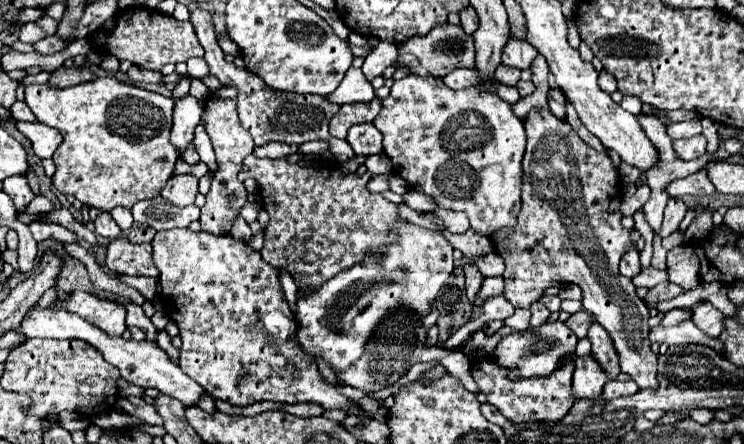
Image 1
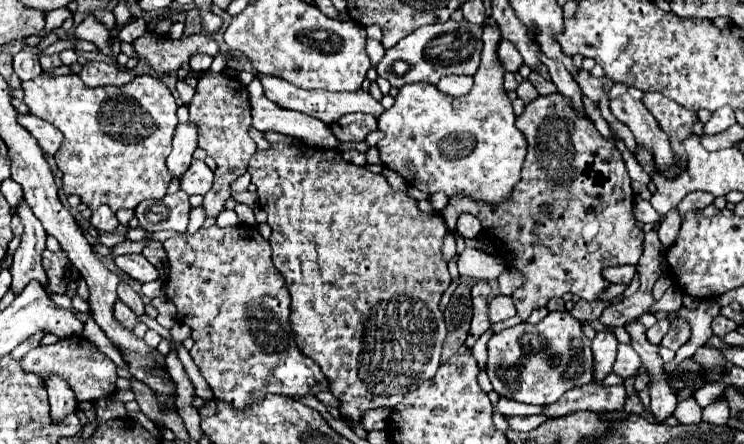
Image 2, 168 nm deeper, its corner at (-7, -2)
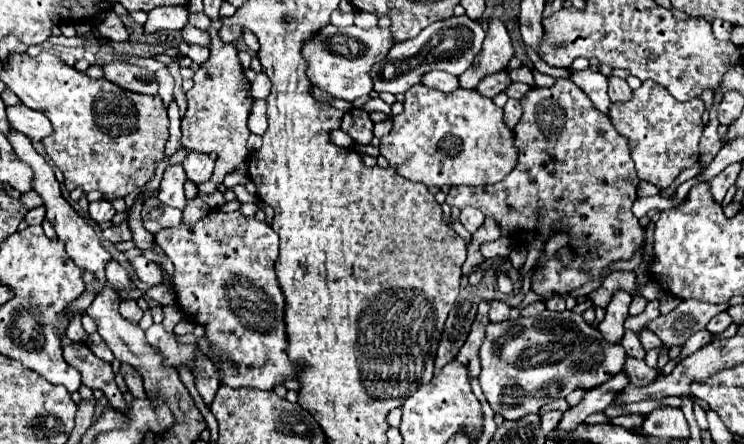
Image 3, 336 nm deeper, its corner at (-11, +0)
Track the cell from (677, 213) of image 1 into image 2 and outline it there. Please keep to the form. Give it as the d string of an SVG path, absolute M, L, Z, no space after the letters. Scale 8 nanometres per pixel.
M696 190L696 192L686 194L686 198L684 198L684 200L682 200L682 202L676 206L676 210L678 210L680 218L684 218L688 212L698 210L700 206L710 206L710 204L712 204L712 200L714 200L714 196L712 196L712 194Z

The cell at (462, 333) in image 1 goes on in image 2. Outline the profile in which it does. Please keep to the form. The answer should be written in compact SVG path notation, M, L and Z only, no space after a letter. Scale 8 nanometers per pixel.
M502 294L496 296L488 306L488 316L490 316L490 322L502 322L516 316L512 296L502 296Z

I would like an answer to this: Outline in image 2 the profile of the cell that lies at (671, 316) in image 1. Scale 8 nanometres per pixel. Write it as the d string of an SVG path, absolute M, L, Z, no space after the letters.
M668 318L658 320L658 322L646 332L646 336L648 336L648 340L652 340L654 344L660 344L660 340L664 338L666 332L668 332Z

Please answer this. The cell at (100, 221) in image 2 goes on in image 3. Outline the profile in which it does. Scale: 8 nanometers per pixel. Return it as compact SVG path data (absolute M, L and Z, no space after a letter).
M100 200L100 202L90 202L90 218L94 222L110 222L112 216L116 214L116 210L112 208L112 204L108 200Z

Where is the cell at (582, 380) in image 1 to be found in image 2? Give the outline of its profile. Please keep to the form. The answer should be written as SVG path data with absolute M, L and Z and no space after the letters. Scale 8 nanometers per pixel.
M598 332L592 340L592 354L594 354L594 382L602 382L614 366L618 340L610 332Z

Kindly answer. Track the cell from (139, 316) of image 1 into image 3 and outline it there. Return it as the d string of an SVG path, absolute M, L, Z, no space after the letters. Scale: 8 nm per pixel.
M108 260L108 264L106 264L106 280L112 284L112 286L116 286L118 290L132 290L134 288L134 284L132 284L132 280L128 278L128 272L118 264L118 260Z

